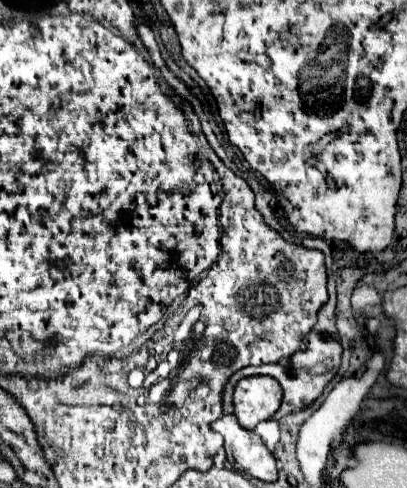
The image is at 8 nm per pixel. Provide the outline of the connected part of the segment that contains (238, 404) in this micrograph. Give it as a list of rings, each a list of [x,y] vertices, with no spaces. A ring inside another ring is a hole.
[[[270,376],[242,378],[234,388],[234,416],[242,428],[252,430],[258,422],[270,420],[280,408],[282,388]]]

